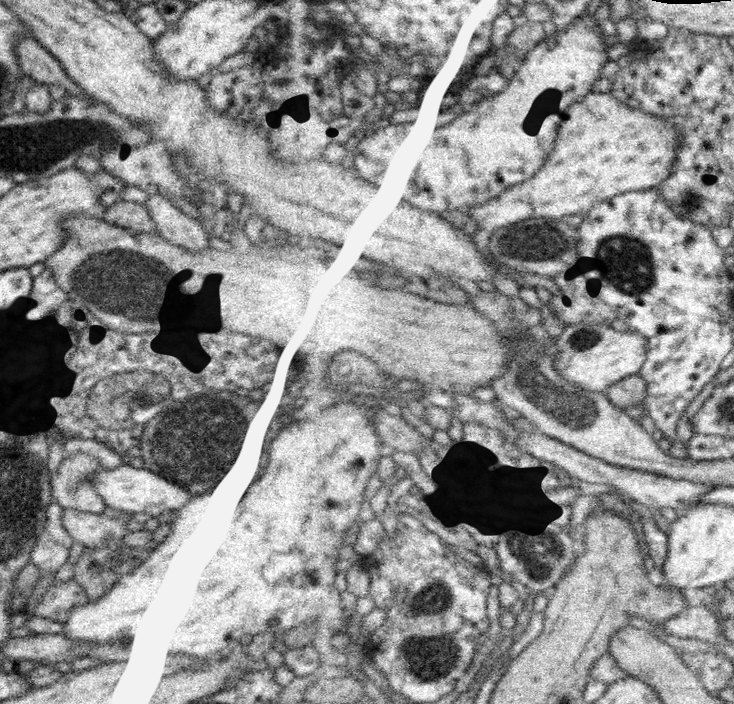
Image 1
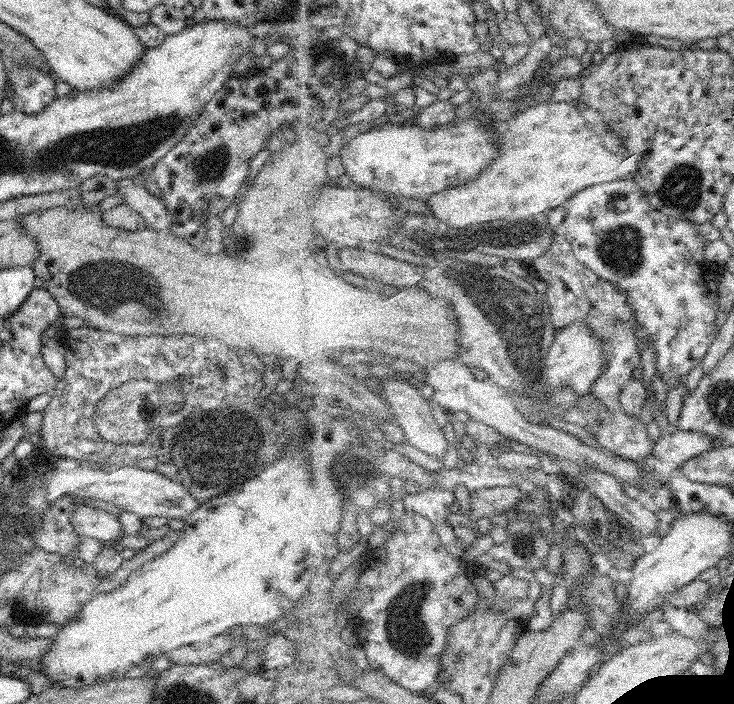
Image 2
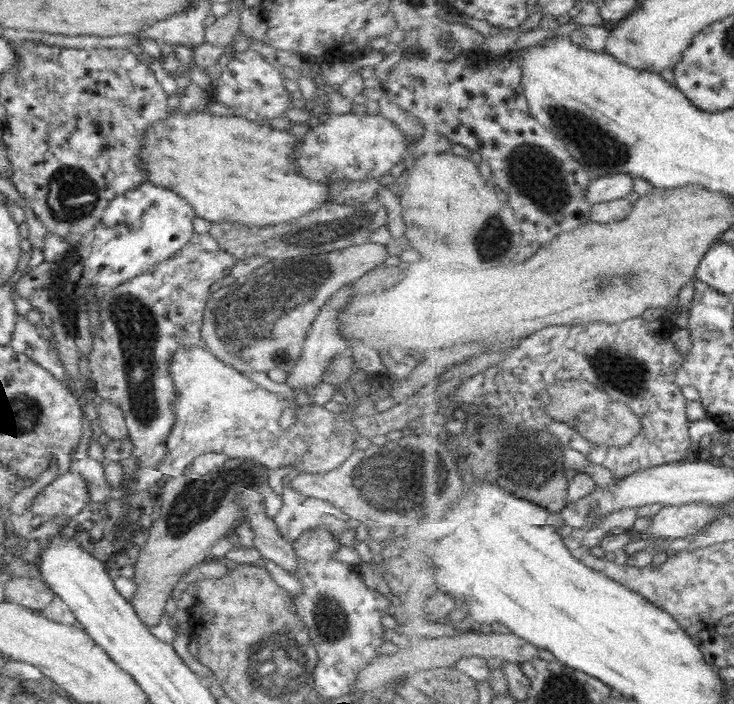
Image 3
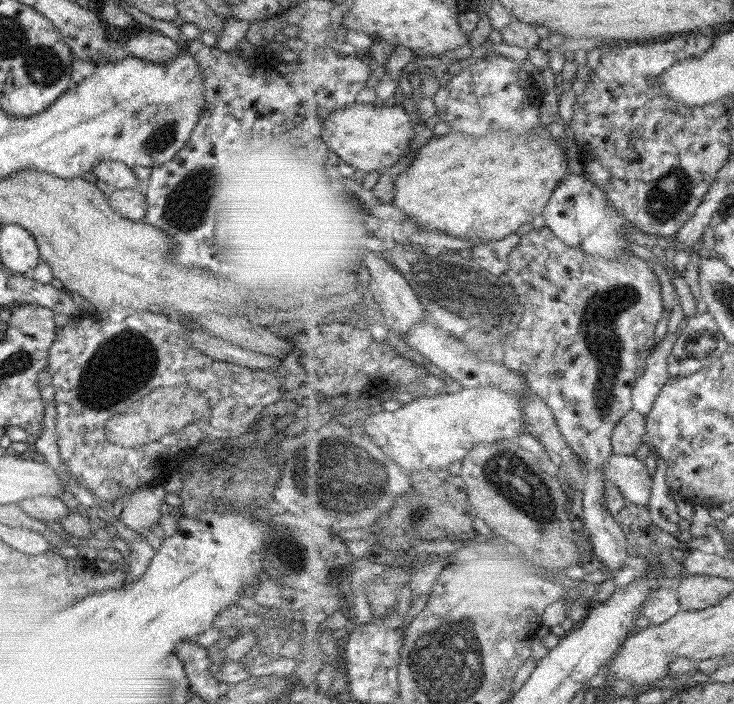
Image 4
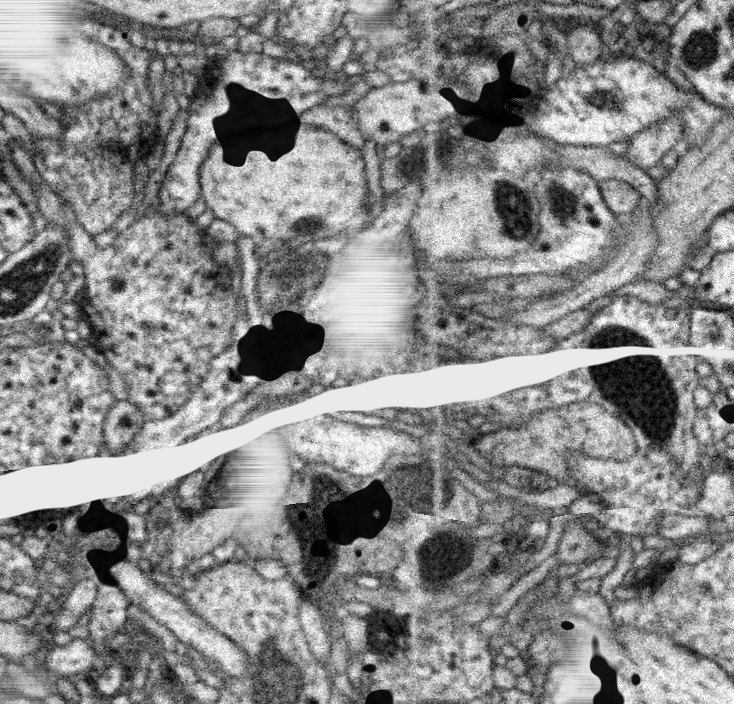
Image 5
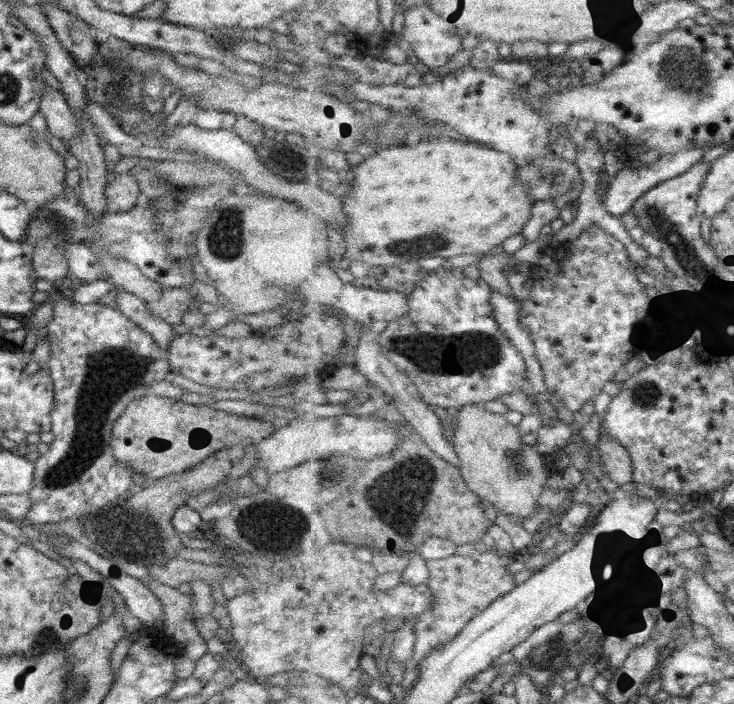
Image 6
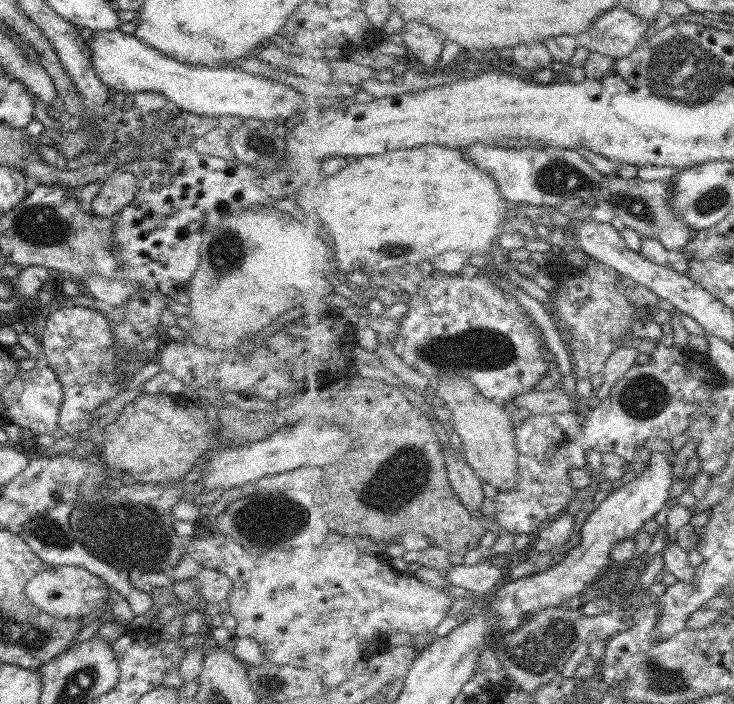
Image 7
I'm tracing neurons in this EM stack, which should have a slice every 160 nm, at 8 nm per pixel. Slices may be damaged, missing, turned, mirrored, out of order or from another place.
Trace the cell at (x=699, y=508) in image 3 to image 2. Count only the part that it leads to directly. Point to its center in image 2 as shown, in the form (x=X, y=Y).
(x=91, y=523)

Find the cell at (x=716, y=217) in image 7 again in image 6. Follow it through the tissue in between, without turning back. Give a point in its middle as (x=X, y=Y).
(x=733, y=173)

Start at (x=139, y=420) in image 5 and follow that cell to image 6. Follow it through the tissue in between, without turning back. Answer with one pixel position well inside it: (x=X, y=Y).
(x=618, y=462)

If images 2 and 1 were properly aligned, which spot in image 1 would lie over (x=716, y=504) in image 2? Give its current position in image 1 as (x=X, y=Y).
(x=716, y=513)

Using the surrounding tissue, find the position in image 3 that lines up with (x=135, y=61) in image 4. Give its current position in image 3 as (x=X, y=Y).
(x=607, y=62)

